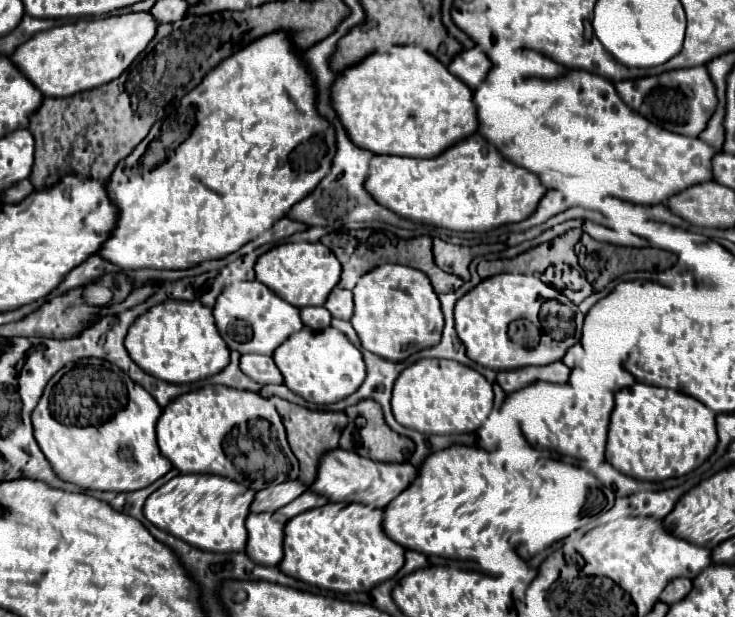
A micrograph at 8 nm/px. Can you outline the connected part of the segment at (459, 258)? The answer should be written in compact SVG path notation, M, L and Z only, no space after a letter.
M433 238L435 264L441 270L445 270L449 274L455 274L463 280L469 280L469 262L483 252L485 252L485 246L465 248L465 246L453 246L449 242L443 242L441 238Z

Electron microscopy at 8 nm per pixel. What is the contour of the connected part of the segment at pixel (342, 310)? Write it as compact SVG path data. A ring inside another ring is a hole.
M333 288L329 296L331 296L331 316L341 318L341 320L349 320L353 316L353 294L351 294L351 290Z

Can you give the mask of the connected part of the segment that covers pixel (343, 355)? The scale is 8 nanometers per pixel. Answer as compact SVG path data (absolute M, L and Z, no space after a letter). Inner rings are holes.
M329 326L323 332L303 328L287 338L273 354L277 368L283 374L285 386L313 404L333 404L353 394L365 378L361 352L347 340L345 334Z

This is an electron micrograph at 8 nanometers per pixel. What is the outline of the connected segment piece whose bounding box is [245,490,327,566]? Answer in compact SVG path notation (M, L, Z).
M307 490L301 494L295 502L289 502L287 506L275 510L275 512L263 512L263 514L249 514L247 518L247 556L253 562L259 562L263 566L279 566L283 560L283 528L285 524L295 518L301 512L307 512L311 508L319 508L327 504L327 498Z

